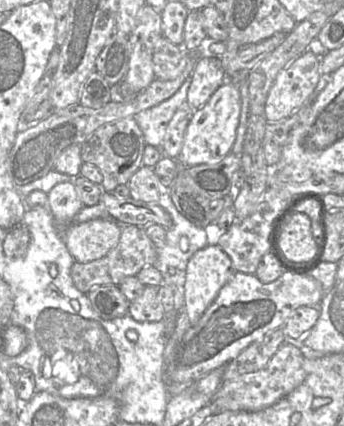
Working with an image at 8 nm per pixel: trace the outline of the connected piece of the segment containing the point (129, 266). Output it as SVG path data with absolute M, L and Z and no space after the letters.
M120 224L121 234L116 247L111 249L104 257L87 263L74 262L70 274L74 286L82 293L87 294L91 289L103 285L119 285L129 276L136 276L146 267L155 265L157 260L157 247L147 236L144 227L131 224Z

